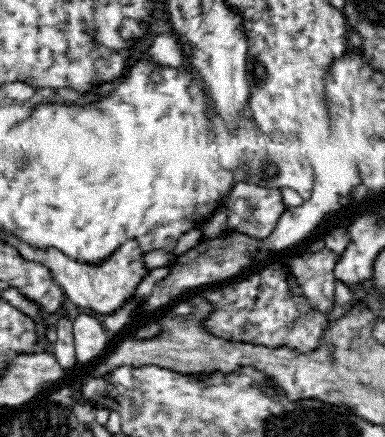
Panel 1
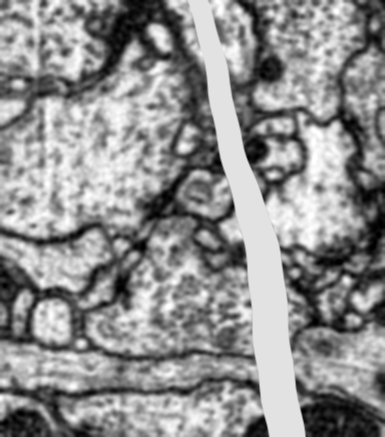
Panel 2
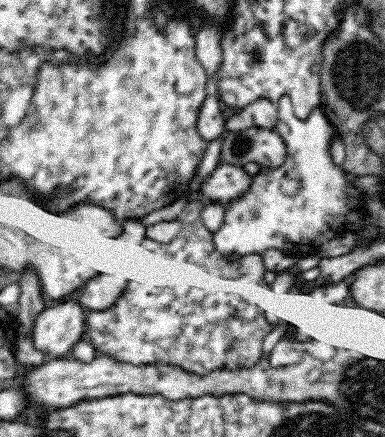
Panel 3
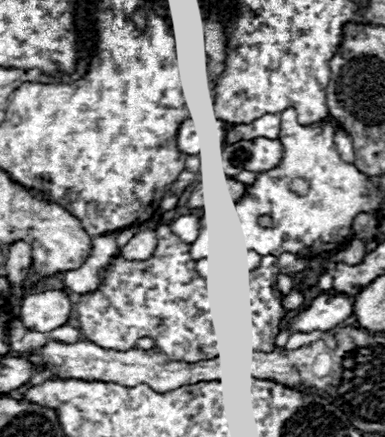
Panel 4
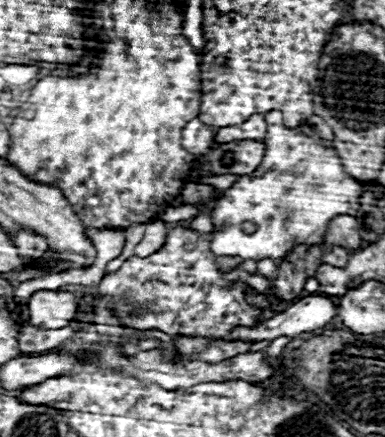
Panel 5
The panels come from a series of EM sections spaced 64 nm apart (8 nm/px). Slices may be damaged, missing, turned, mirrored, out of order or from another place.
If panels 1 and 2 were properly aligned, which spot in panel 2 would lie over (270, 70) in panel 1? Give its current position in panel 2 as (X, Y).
(286, 64)

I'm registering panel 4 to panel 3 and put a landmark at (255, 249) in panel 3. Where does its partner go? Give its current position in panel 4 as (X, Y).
(271, 251)

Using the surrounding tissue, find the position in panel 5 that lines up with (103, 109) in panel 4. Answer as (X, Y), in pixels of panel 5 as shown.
(115, 107)

